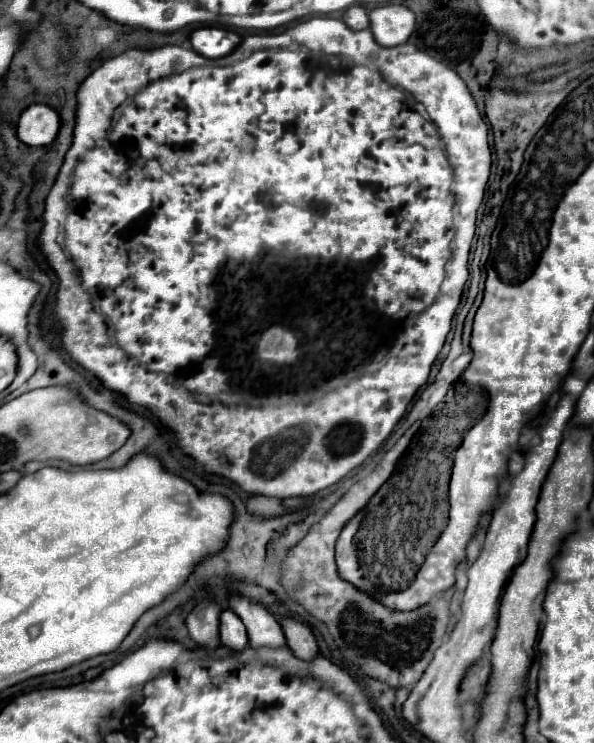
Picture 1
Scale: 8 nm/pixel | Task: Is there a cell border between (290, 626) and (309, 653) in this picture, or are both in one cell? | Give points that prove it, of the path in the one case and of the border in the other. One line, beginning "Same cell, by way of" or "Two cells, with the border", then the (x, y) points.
Same cell, by way of (299, 640)

